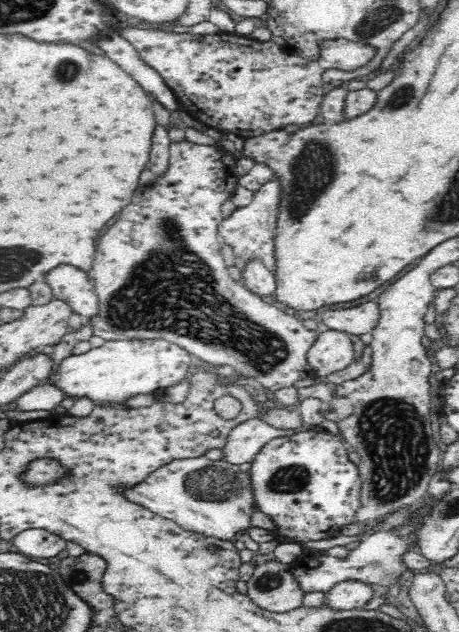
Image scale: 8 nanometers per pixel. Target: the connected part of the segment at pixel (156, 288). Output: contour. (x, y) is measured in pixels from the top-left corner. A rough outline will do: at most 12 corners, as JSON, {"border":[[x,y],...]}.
{"border":[[171,142],[98,238],[106,341],[163,338],[270,392],[319,333],[228,275],[235,153]]}

